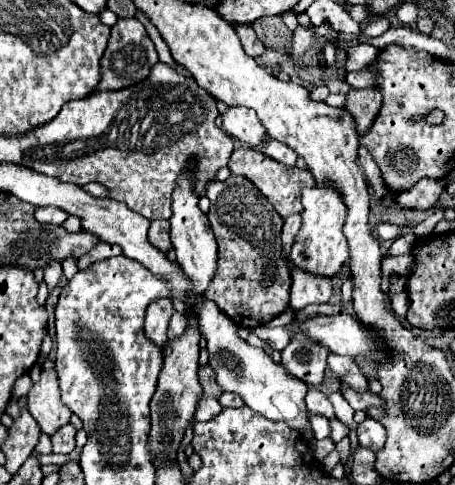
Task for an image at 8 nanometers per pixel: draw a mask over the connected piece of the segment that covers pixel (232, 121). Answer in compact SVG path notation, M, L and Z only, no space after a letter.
M229 106L227 112L221 114L223 128L227 134L239 138L249 146L261 146L265 140L265 128L261 126L255 110L245 106Z

